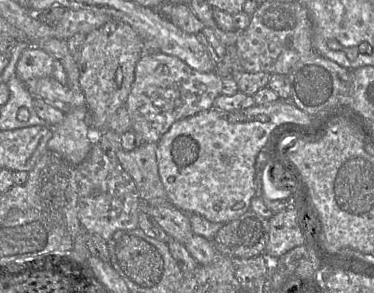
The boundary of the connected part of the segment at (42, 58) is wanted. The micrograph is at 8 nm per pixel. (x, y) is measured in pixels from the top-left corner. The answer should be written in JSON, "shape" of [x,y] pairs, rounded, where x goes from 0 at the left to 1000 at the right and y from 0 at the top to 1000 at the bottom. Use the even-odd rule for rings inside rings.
{"shape":[[[78,157],[43,218],[43,259],[70,287],[80,273],[139,259],[144,198],[99,157]]]}

